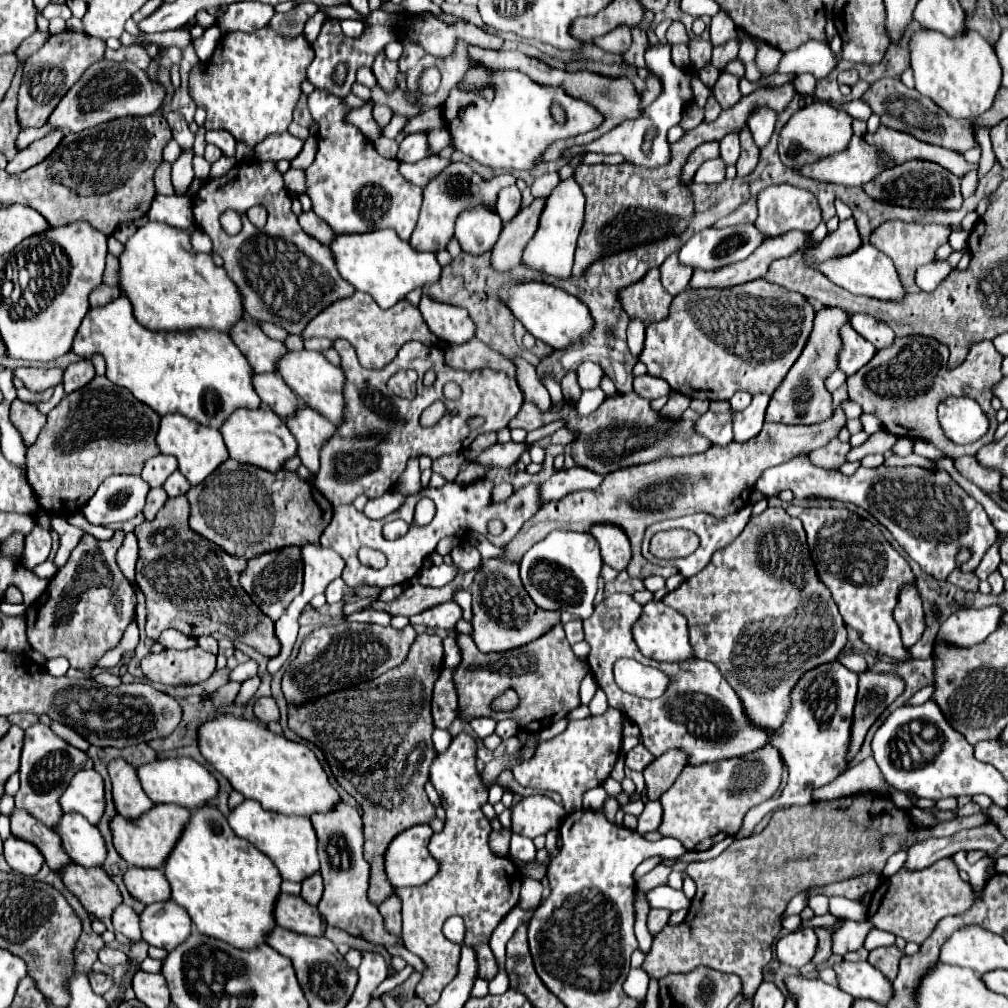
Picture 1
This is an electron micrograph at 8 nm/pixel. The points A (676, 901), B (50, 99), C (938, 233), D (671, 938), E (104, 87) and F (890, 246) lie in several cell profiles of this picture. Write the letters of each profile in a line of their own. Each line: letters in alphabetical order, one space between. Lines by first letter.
A
B
C F
D
E

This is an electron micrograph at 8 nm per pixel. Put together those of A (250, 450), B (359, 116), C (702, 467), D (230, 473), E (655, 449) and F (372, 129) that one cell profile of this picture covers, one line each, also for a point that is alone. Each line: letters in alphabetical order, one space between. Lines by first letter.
A
B F
C
D
E

